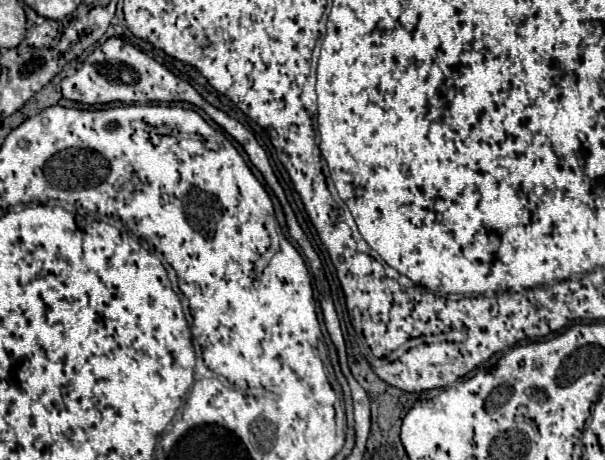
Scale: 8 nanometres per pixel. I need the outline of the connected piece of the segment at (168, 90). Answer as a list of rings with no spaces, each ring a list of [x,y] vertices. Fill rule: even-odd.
[[[108,38],[102,46],[94,48],[92,54],[88,54],[88,58],[82,62],[82,66],[72,74],[72,76],[66,76],[62,80],[62,94],[64,98],[68,100],[74,100],[74,102],[80,102],[80,104],[108,104],[108,102],[190,102],[190,104],[196,104],[198,108],[202,108],[218,126],[222,126],[236,142],[242,144],[242,148],[246,150],[246,154],[250,156],[250,162],[262,172],[264,180],[268,182],[268,186],[274,190],[274,194],[278,196],[282,208],[284,208],[284,214],[286,214],[286,222],[288,222],[288,232],[290,236],[298,242],[298,246],[304,250],[312,270],[316,270],[314,274],[322,274],[320,270],[320,260],[312,248],[312,244],[308,242],[306,234],[302,232],[302,228],[298,226],[296,222],[296,216],[286,200],[286,194],[282,190],[282,186],[278,184],[278,178],[274,176],[272,172],[272,166],[268,162],[268,156],[266,152],[260,148],[260,144],[256,142],[254,134],[248,132],[238,120],[230,118],[228,114],[224,114],[222,110],[214,108],[212,104],[208,104],[186,80],[174,76],[166,66],[162,66],[160,62],[156,62],[154,58],[146,56],[144,52],[140,52],[138,48],[134,48],[132,44],[126,44],[122,42],[120,38]]]

